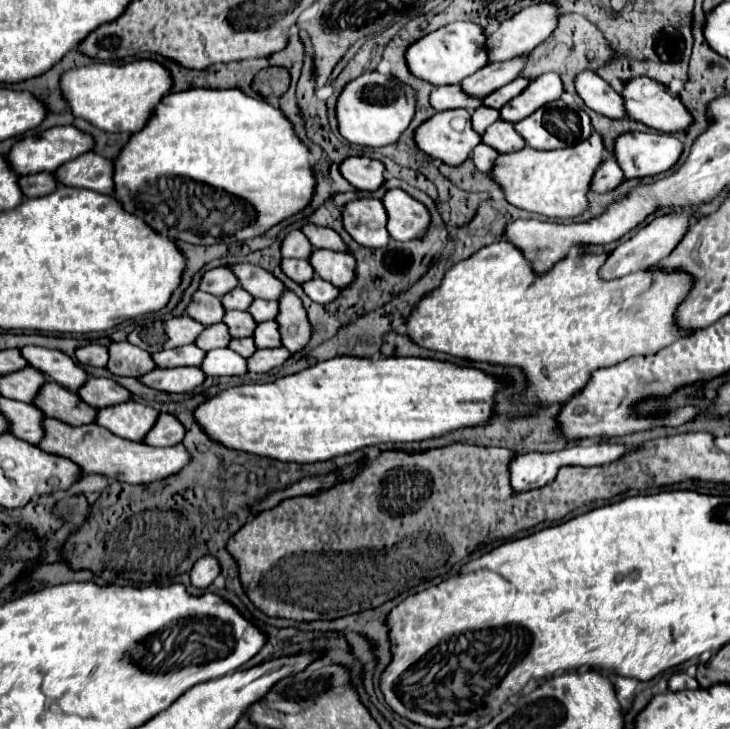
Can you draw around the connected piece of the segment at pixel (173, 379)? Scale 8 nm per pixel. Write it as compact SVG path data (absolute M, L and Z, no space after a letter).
M173 367L173 369L153 369L141 381L153 389L167 393L187 393L203 385L205 373L199 367Z

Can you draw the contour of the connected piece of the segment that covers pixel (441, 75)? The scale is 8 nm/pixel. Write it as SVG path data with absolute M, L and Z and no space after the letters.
M451 23L445 25L429 35L425 35L423 39L415 41L409 49L407 49L407 65L409 71L433 85L455 85L461 83L465 77L477 73L479 69L483 69L489 63L489 51L485 49L483 41L487 41L485 37L485 29L477 23Z

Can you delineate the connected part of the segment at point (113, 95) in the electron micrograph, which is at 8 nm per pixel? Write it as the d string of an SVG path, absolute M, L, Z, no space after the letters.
M135 59L125 65L93 63L67 71L61 79L61 89L75 117L87 119L103 131L137 133L149 123L159 101L171 93L173 77L171 71L155 59Z

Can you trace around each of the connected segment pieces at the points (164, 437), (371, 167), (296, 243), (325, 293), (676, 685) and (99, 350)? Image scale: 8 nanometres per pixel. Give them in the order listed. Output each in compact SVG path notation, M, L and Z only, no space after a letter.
M161 413L155 427L149 431L149 435L143 439L147 445L157 447L169 447L181 443L185 437L185 427L181 427L181 421L173 417L171 413Z
M349 157L341 163L341 175L345 175L345 179L363 193L377 191L385 183L383 173L385 165L369 157Z
M291 231L281 243L281 255L283 257L309 259L309 253L313 253L313 247L309 245L309 239L301 231Z
M319 277L303 283L303 291L315 301L315 303L329 303L335 301L337 297L341 297L341 291L333 285L329 285L329 281L323 281Z
M675 673L671 679L669 679L669 691L681 691L681 689L697 689L699 683L689 677L687 673Z
M85 345L85 347L79 347L75 351L75 357L79 363L83 365L93 365L93 367L105 367L107 365L107 359L109 359L109 351L107 347L103 345Z

